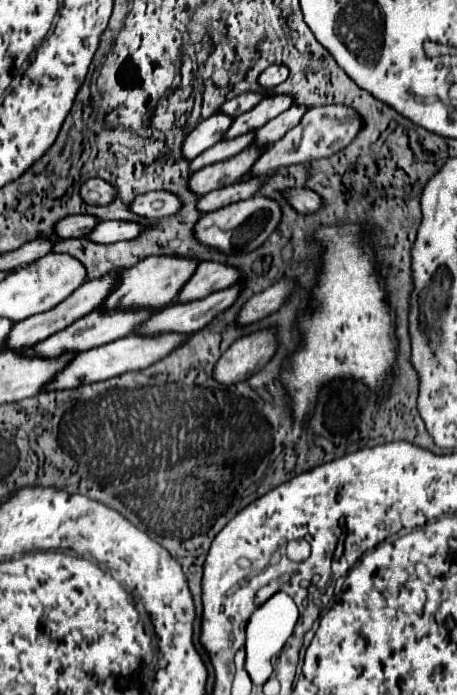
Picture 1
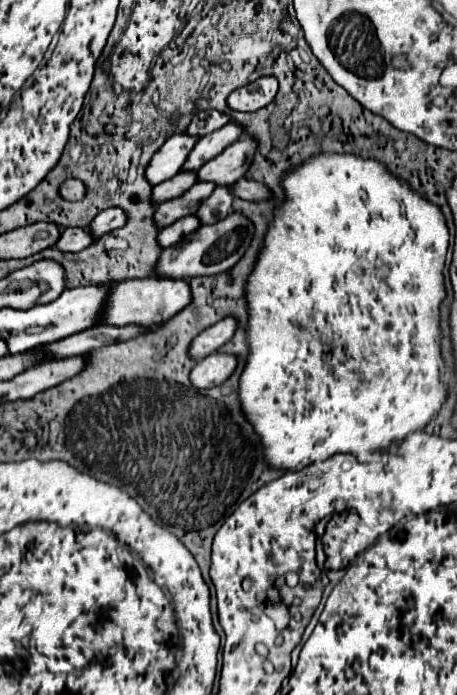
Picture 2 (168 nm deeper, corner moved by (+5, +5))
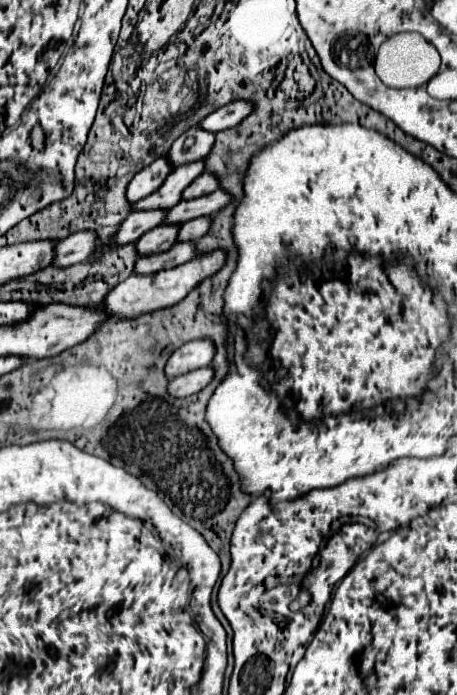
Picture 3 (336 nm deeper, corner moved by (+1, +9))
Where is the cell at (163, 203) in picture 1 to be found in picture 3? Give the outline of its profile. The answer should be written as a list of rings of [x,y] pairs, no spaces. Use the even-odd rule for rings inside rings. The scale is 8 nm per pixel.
[[[84,230],[84,232],[74,232],[68,238],[60,240],[56,246],[56,266],[70,266],[88,260],[96,248],[98,248],[98,234],[94,230]]]

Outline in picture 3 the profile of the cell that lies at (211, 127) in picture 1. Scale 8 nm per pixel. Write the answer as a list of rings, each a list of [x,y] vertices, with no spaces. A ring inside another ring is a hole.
[[[160,156],[156,158],[152,164],[148,164],[146,168],[142,168],[130,182],[128,188],[128,200],[130,202],[138,202],[146,196],[150,196],[154,190],[158,190],[166,176],[170,174],[170,158],[168,156]]]

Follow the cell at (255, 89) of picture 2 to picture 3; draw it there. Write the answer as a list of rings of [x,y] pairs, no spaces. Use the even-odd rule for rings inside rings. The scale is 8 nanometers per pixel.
[[[234,100],[232,104],[226,104],[208,114],[200,126],[210,132],[220,132],[230,126],[238,126],[246,116],[250,116],[250,112],[254,112],[254,104],[250,100]]]

